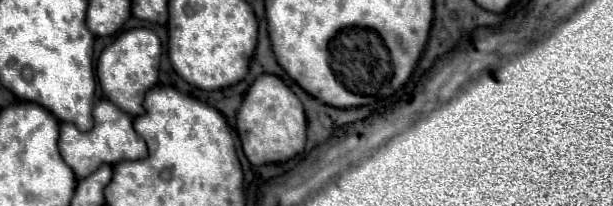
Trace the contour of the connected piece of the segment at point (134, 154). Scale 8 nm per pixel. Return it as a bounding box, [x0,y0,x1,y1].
[59,100,147,180]

